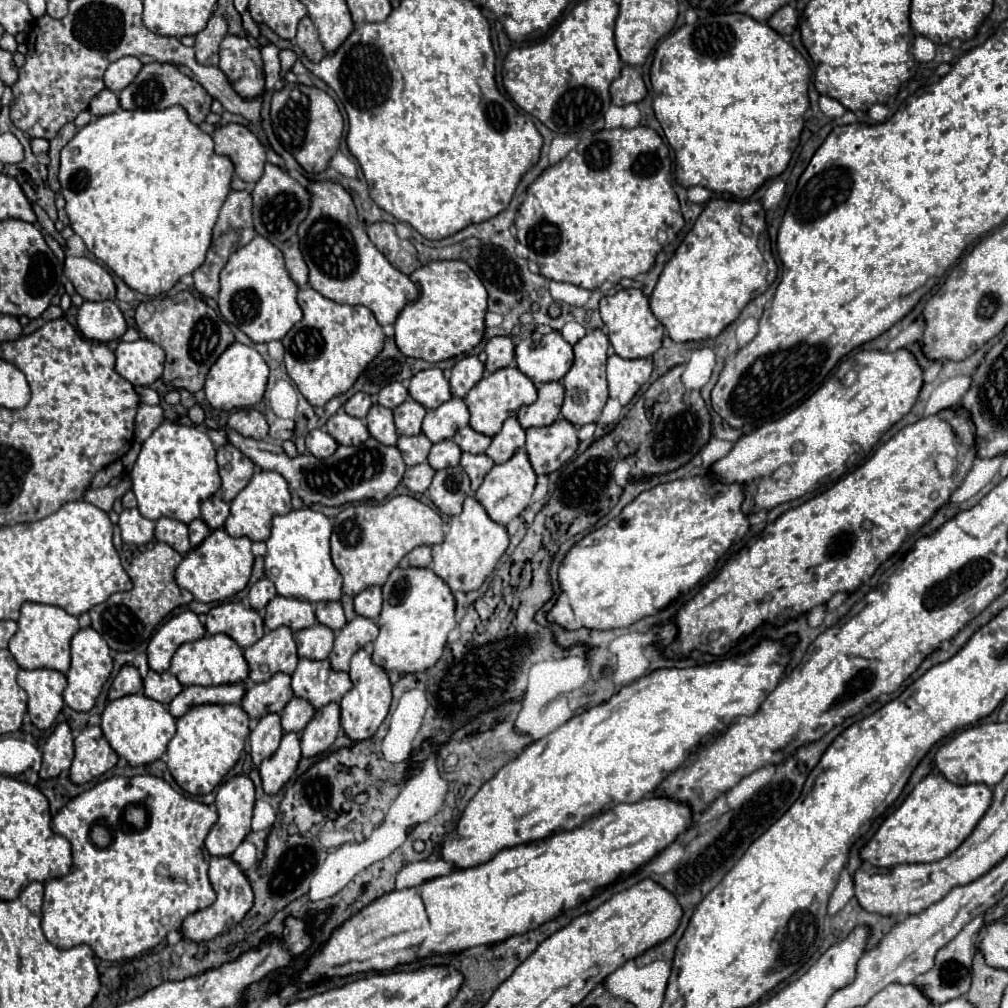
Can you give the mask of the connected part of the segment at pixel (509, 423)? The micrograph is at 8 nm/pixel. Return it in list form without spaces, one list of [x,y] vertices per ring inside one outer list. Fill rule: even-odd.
[[[512,415],[506,419],[504,427],[492,437],[492,445],[486,449],[486,455],[494,459],[494,463],[504,463],[508,461],[516,449],[522,449],[526,441],[526,433],[518,419]]]

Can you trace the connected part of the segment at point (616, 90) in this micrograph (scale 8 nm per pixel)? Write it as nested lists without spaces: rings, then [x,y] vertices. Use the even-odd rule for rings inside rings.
[[[624,65],[620,77],[610,87],[610,95],[614,105],[628,105],[642,101],[646,97],[646,85],[642,81],[640,71],[632,65]]]

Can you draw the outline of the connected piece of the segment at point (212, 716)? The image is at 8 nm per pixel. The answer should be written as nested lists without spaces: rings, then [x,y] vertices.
[[[196,705],[178,719],[178,731],[168,743],[166,765],[186,793],[206,795],[236,765],[248,733],[248,713],[240,705]]]

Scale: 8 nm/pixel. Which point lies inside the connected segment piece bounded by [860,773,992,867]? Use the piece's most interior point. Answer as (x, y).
(937, 816)

